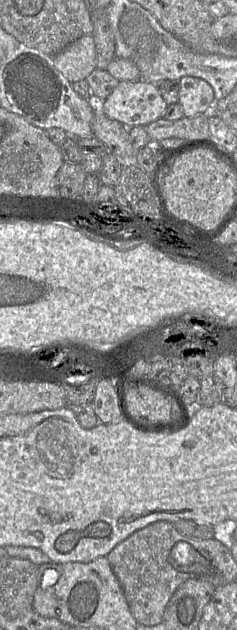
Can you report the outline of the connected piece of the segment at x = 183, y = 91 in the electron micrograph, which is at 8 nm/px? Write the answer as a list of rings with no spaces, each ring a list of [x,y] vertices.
[[[184,76],[179,81],[178,103],[185,117],[194,117],[212,111],[215,95],[208,82],[201,78]]]

